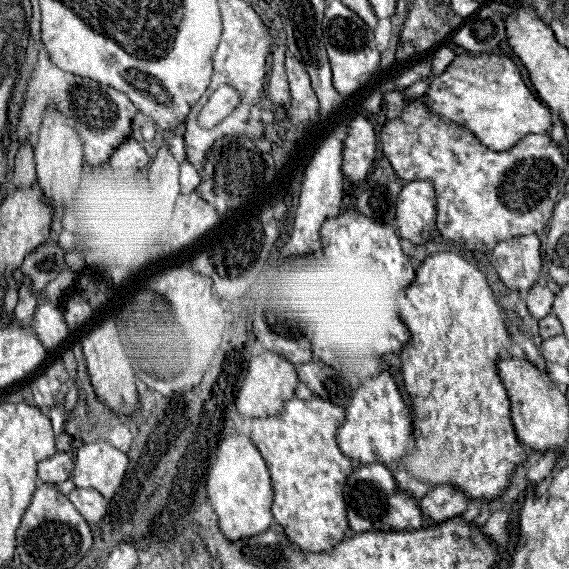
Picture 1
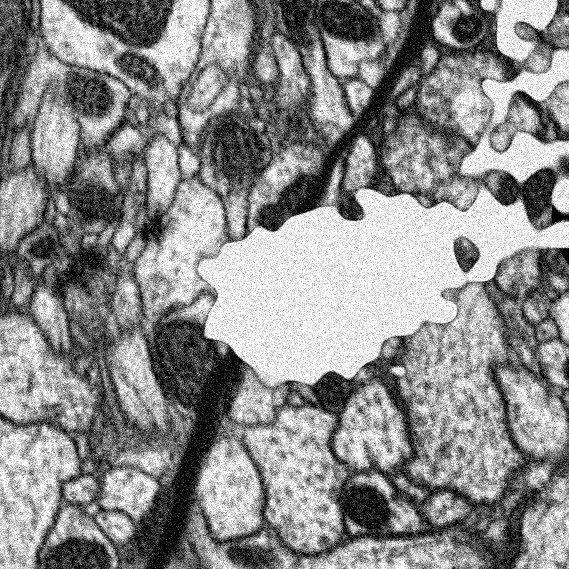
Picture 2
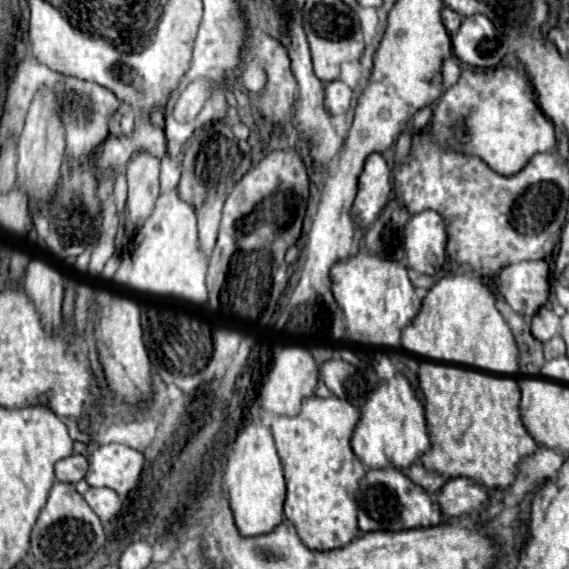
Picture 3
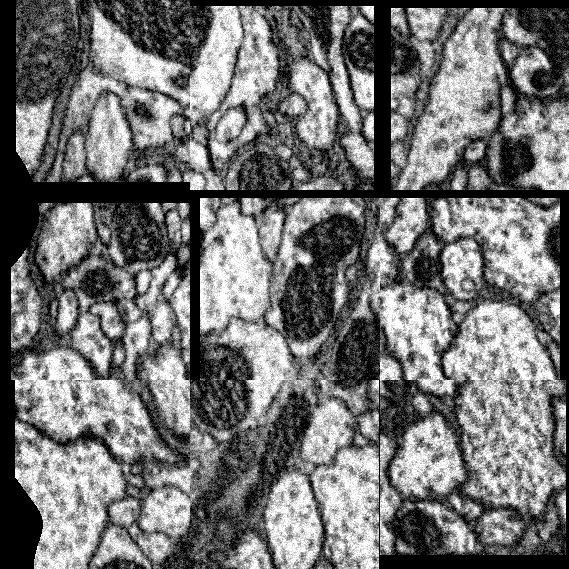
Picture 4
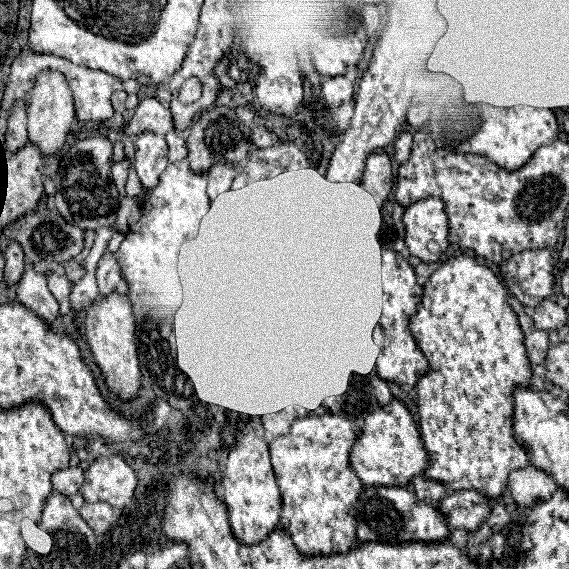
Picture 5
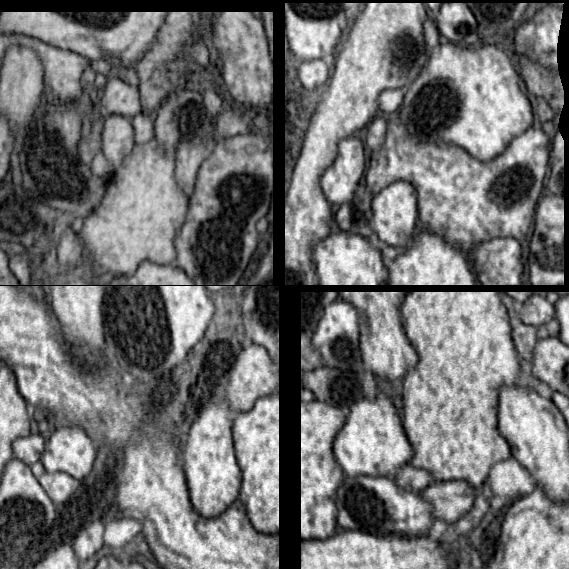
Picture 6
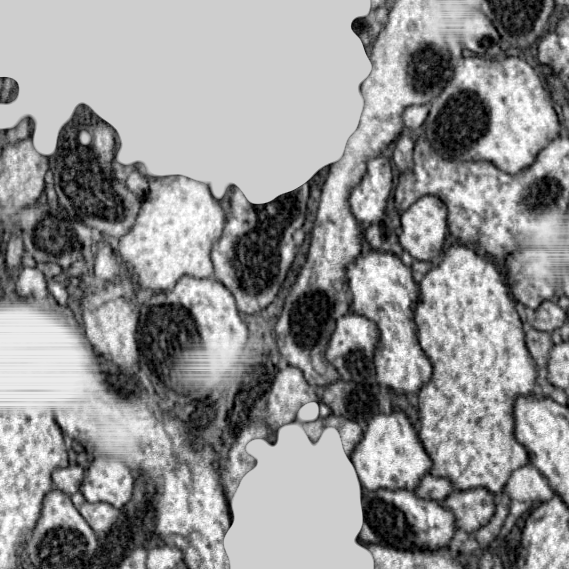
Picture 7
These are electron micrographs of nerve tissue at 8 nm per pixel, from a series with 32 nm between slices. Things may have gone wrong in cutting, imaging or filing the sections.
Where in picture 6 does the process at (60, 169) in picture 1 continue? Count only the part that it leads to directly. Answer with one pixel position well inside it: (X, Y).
(21, 85)

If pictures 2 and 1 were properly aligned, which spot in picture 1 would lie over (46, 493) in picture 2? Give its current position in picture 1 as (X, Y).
(23, 471)

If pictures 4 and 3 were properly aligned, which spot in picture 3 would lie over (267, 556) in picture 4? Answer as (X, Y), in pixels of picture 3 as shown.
(230, 512)

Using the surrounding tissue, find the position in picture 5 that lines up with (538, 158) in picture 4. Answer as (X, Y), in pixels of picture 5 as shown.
(483, 120)

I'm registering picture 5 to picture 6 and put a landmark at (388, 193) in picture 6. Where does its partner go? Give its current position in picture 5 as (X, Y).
(417, 209)

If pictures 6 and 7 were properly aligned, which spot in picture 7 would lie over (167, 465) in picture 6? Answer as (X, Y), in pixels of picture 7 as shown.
(207, 491)

